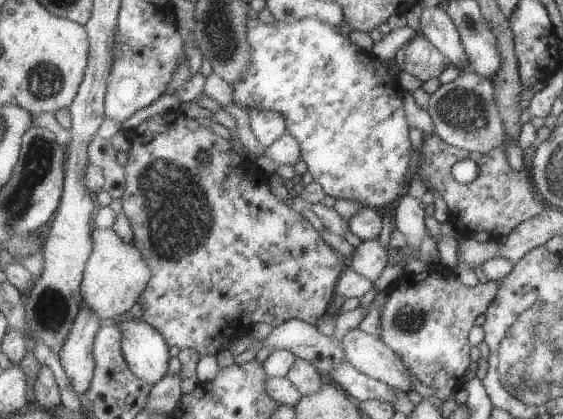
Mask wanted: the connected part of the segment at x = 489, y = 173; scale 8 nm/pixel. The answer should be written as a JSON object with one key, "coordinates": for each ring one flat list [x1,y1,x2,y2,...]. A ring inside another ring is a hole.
{"coordinates":[[424,134,422,142,422,166,418,176,426,190,436,190,449,207,449,221,460,236,471,239,474,232,487,232,490,239,504,239,525,220,534,218,546,207,537,191,536,184,530,180,526,169,516,171,508,163,503,144,486,154,473,153,446,144,437,134],[472,159,478,164,478,178,468,184,460,184,452,176,452,166,460,160]]}

